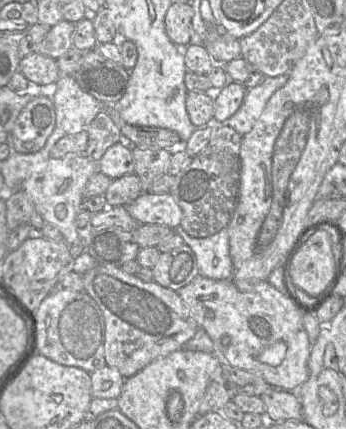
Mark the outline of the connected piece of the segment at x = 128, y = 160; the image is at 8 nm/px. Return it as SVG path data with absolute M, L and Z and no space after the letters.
M126 141L109 147L98 162L98 171L111 179L134 173L134 168L132 146Z

